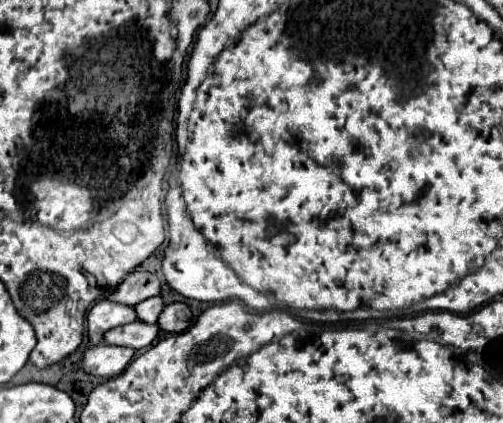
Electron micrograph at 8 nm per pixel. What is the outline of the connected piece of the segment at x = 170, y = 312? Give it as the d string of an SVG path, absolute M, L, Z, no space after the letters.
M185 302L169 304L167 310L159 316L159 326L161 326L161 330L171 332L171 334L185 332L191 326L191 310L189 310L189 306Z

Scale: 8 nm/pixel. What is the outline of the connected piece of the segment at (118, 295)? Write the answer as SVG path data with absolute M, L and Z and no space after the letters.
M131 272L119 284L119 288L113 294L109 294L109 300L117 300L121 304L135 306L135 304L143 302L145 298L159 296L159 294L161 294L161 282L155 274L151 274L151 272Z

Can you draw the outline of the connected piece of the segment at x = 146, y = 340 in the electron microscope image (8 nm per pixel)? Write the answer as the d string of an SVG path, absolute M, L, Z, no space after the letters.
M135 320L131 324L123 324L119 328L111 328L105 334L105 344L115 344L115 346L129 346L133 350L141 350L151 346L151 342L157 338L159 326L157 324L147 324L141 320Z

